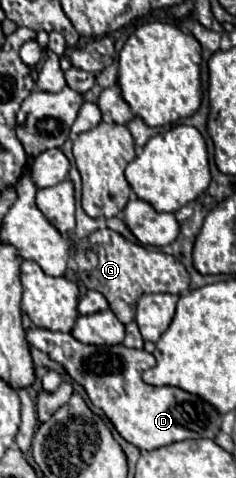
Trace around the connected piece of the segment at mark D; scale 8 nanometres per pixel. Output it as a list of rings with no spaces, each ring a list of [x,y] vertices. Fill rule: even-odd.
[[[42,328],[26,330],[26,340],[30,346],[48,354],[50,360],[60,364],[72,382],[86,390],[90,402],[106,414],[118,434],[140,450],[156,450],[160,446],[190,438],[214,438],[220,430],[220,414],[202,398],[180,388],[156,388],[142,382],[142,372],[152,368],[156,362],[146,350],[130,350],[122,344],[90,346],[78,342],[72,334]],[[108,384],[116,384],[116,398],[110,398]]]

